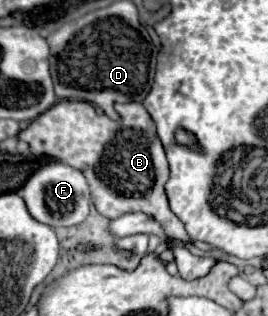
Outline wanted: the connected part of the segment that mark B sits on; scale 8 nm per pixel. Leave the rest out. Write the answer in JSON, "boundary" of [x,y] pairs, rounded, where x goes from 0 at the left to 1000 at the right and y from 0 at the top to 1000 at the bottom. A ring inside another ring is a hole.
{"boundary":[[[228,316],[63,430],[108,456],[116,487],[183,494],[302,538],[332,576],[347,646],[392,690],[429,696],[459,677],[541,671],[608,715],[631,753],[720,766],[698,747],[683,703],[631,665],[608,595],[631,563],[631,525],[601,443],[578,424],[578,386],[534,329],[451,329],[451,373],[407,380],[392,361],[362,361],[332,323]]]}

